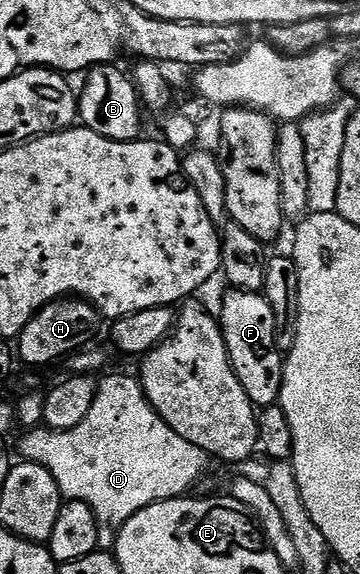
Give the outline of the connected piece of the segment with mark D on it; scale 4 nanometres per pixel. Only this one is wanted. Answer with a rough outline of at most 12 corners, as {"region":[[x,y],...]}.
{"region":[[137,377],[99,381],[71,430],[18,450],[83,502],[110,548],[148,504],[180,498],[200,451]]}

